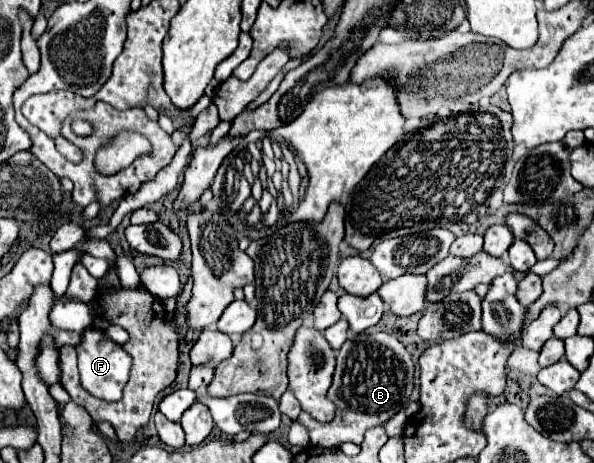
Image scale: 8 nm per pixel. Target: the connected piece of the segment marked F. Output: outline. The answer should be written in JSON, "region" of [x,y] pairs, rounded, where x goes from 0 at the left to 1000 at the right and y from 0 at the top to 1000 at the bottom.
{"region":[[[155,706],[141,715],[138,741],[128,749],[128,758],[131,758],[131,797],[135,797],[138,836],[165,862],[202,866],[205,840],[215,823],[215,801],[219,801],[219,771],[205,754],[205,745],[189,741],[185,732],[178,732],[178,724],[168,711]]]}

